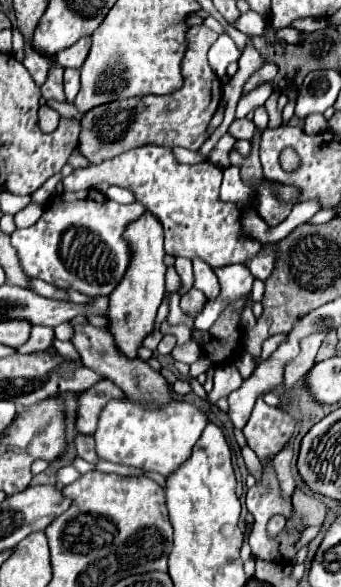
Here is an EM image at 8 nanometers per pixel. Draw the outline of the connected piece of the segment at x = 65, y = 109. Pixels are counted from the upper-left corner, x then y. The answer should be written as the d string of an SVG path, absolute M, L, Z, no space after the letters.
M50 100L47 102L48 106L56 110L60 116L67 117L67 118L75 118L80 120L81 117L83 116L82 113L79 113L77 111L77 108L73 103L67 103L66 101L64 102L57 102L54 100Z

